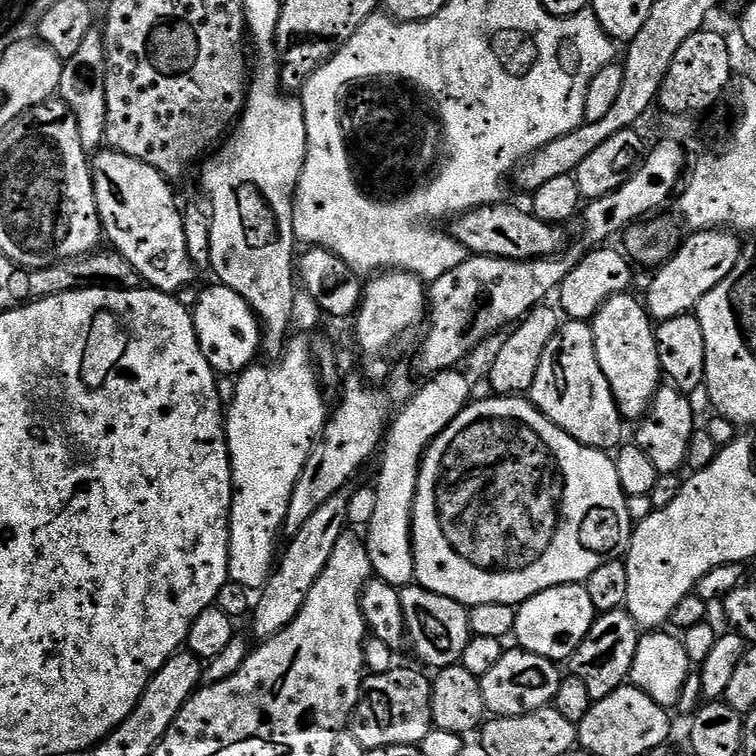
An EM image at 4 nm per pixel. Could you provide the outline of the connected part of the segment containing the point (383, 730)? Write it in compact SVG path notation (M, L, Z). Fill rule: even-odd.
M392 668L377 676L365 675L350 721L350 730L363 748L378 750L382 746L419 746L422 738L430 734L434 727L430 710L432 681L427 675L423 676L423 671L420 672L412 668Z

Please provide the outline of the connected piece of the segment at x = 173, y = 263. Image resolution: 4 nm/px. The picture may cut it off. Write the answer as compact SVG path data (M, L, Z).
M100 150L91 157L94 198L100 227L111 247L130 262L133 273L157 292L180 294L198 276L186 250L186 230L182 230L182 208L176 205L173 185L154 166L138 162L121 152Z

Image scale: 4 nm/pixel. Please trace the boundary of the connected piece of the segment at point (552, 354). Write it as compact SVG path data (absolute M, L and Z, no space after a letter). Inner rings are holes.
M582 320L561 323L542 354L542 362L538 362L530 399L554 426L586 446L616 450L625 439L625 421L614 402L610 382L606 382L606 374L602 374L602 366L598 366L591 323Z

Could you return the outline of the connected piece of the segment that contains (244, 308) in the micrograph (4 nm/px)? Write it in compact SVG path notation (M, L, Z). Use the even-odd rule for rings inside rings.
M223 286L208 288L194 304L194 319L198 342L202 346L202 354L206 354L206 362L218 374L233 372L239 374L246 368L253 367L252 360L262 348L262 324L249 304L234 290Z

